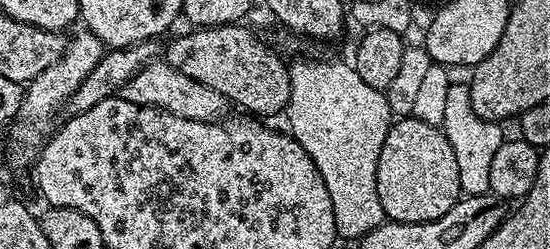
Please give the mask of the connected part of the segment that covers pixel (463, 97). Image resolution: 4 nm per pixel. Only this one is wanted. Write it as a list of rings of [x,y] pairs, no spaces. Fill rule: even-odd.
[[[470,86],[451,87],[443,99],[443,123],[441,130],[445,138],[453,147],[457,157],[457,166],[460,169],[460,189],[463,195],[486,195],[490,192],[489,168],[497,149],[505,142],[505,134],[498,122],[493,119],[477,117],[473,109]]]

